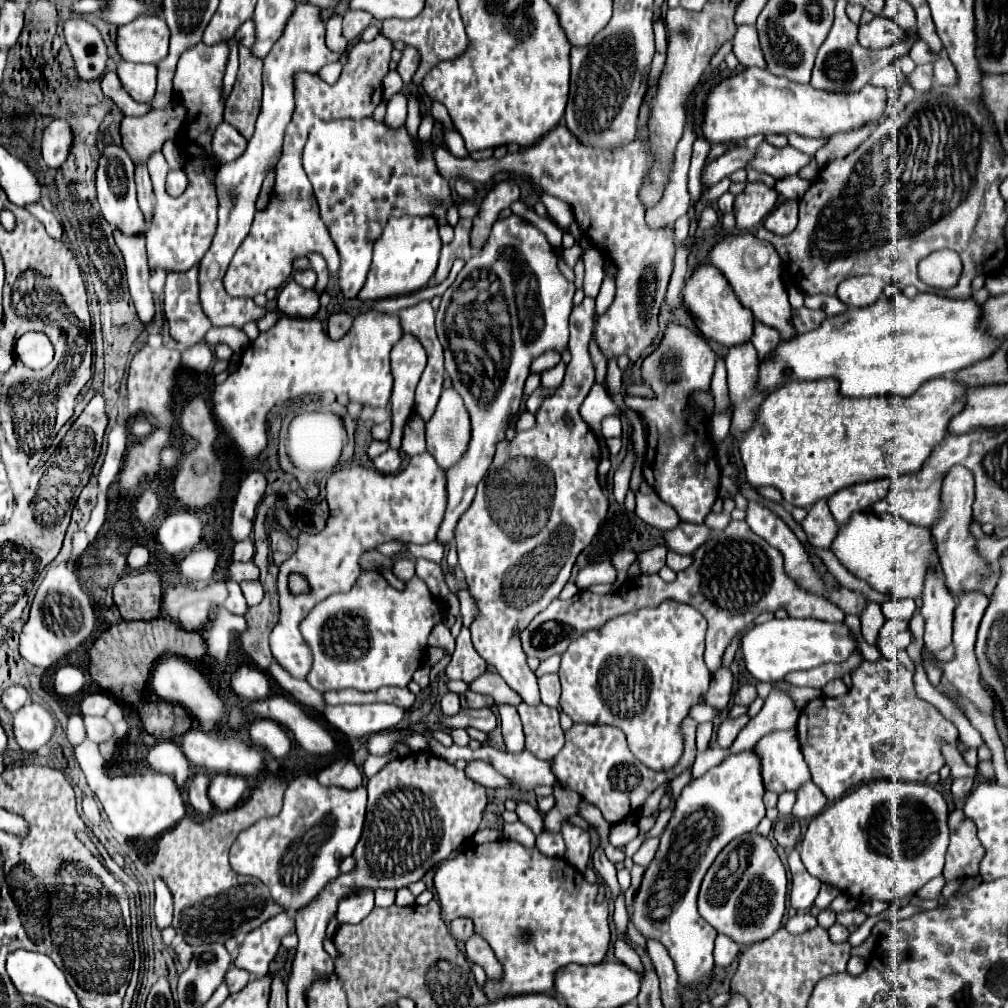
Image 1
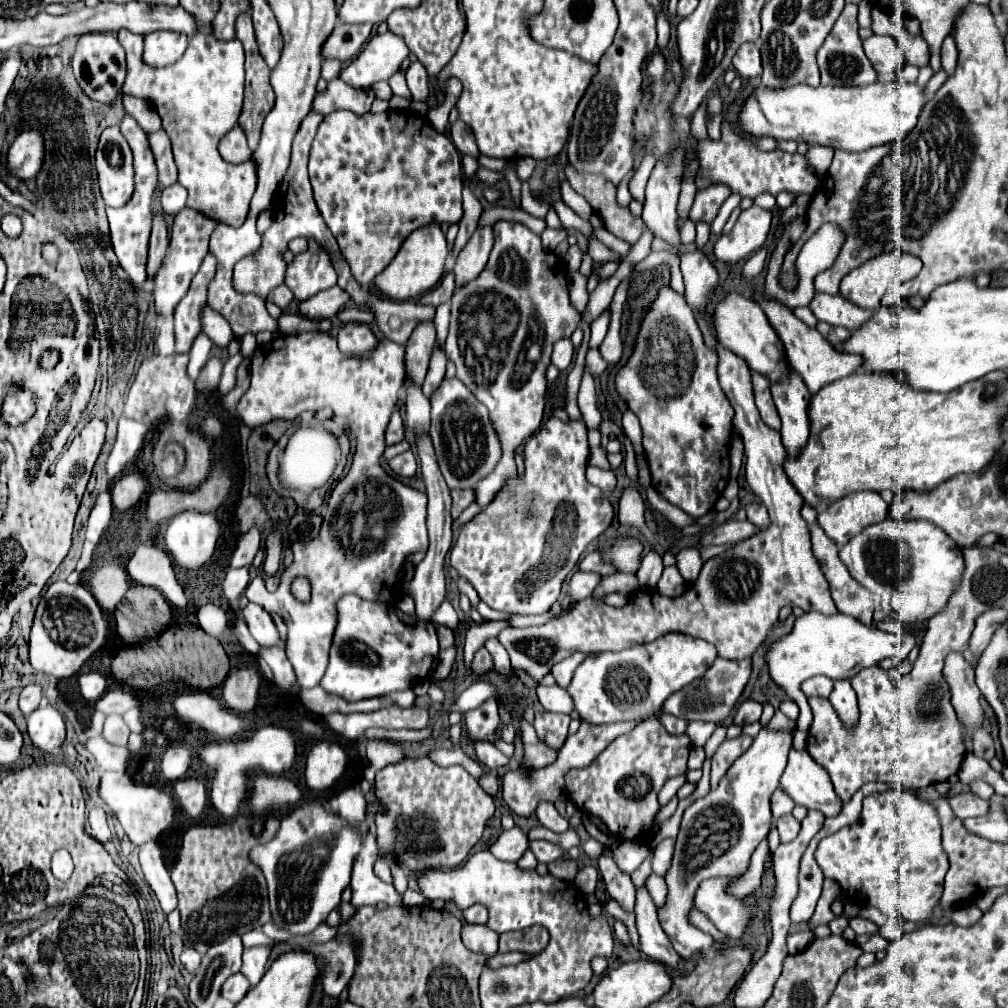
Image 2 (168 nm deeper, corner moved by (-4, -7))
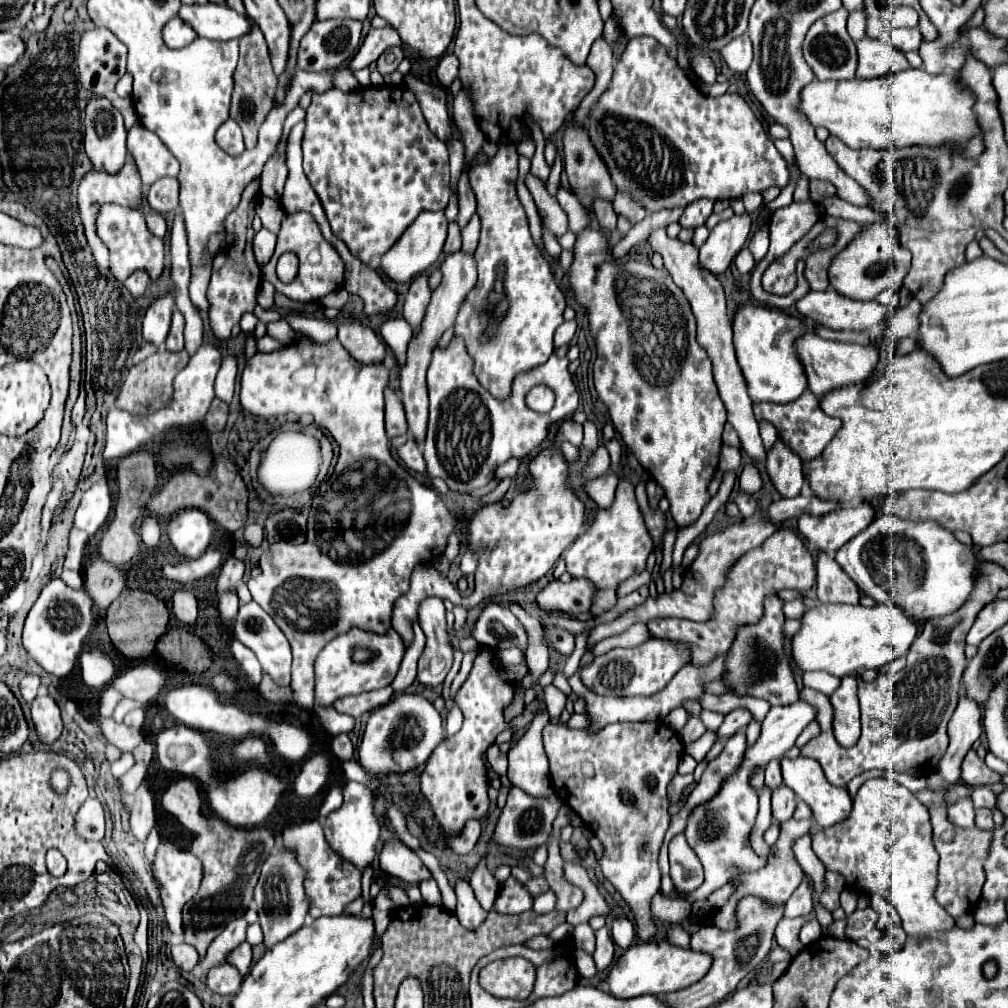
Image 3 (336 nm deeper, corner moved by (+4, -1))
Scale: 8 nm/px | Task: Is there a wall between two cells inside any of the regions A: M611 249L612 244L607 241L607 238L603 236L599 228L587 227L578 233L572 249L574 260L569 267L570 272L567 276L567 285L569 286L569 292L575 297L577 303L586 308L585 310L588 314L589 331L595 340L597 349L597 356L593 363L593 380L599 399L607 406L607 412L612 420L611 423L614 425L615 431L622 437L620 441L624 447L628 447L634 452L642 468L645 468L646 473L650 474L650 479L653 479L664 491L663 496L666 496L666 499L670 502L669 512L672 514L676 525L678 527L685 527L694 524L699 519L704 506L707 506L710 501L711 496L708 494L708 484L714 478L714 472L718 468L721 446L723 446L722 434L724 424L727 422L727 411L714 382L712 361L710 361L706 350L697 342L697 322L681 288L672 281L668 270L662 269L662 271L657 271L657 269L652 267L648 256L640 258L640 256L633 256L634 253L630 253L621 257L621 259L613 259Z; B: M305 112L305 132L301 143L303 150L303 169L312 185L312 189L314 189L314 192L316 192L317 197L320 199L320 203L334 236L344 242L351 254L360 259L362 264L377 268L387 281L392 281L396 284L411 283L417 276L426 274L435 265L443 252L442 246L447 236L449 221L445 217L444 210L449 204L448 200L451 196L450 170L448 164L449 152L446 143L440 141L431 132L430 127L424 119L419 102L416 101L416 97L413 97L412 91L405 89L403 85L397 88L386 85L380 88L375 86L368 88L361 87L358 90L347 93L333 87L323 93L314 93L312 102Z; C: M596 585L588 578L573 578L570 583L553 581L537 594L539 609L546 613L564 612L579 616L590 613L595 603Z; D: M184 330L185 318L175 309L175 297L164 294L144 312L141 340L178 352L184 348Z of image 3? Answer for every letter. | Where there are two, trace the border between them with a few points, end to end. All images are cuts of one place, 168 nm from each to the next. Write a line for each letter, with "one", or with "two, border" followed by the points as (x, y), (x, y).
A: one
B: two, border (443, 211), (423, 210), (397, 238), (391, 248), (380, 258), (377, 268)
C: one
D: two, border (174, 308), (170, 316), (169, 329), (163, 343), (164, 345)

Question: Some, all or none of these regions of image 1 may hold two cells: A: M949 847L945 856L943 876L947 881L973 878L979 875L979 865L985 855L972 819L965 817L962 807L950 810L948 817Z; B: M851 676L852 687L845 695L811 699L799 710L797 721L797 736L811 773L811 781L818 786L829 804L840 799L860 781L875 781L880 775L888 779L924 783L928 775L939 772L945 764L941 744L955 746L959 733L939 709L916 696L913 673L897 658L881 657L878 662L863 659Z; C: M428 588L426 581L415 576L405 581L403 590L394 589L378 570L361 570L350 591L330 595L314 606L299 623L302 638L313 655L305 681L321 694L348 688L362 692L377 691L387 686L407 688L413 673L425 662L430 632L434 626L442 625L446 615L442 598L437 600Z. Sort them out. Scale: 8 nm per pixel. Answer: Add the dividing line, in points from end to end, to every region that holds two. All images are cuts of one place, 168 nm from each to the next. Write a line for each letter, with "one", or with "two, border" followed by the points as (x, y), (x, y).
A: one
B: one
C: one

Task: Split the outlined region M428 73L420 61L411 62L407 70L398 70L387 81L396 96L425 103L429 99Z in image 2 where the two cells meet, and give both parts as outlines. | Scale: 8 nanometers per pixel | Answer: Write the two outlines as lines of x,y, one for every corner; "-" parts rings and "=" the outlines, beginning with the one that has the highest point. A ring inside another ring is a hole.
420,61
411,62
408,69
405,70
405,79
409,92
411,92
413,102
425,103
429,99
429,77
425,66
=
398,70
398,72
395,72
387,82
390,88
392,88
391,90
394,95
412,99
411,92
409,92
407,81
405,79
405,74
405,70

